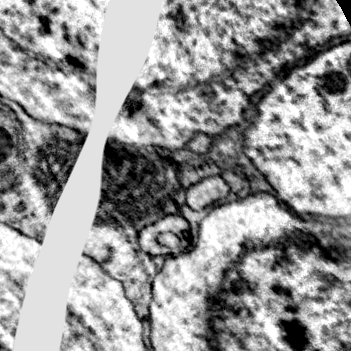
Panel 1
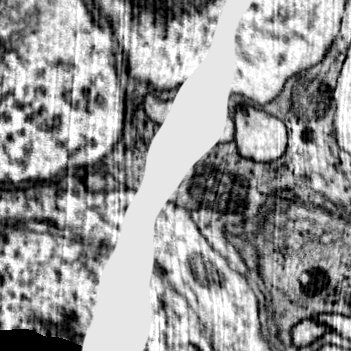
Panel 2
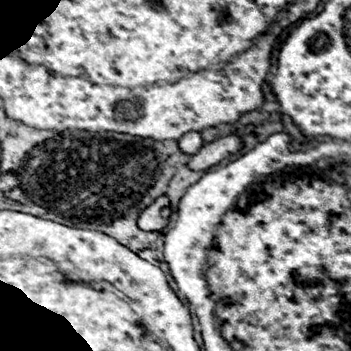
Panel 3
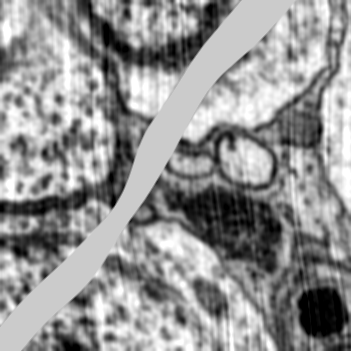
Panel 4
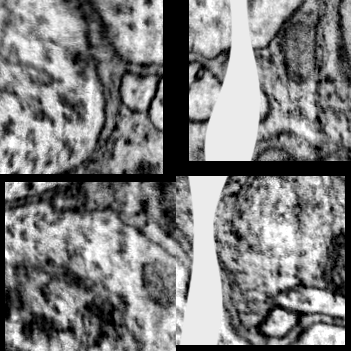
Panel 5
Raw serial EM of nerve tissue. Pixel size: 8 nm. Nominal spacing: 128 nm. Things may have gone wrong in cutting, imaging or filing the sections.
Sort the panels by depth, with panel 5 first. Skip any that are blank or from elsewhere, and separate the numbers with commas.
5, 2, 4, 1, 3

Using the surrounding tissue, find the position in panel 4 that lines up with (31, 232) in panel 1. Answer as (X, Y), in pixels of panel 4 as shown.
(325, 206)

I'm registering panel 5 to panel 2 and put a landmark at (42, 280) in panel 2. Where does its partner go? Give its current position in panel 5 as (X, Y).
(50, 297)

